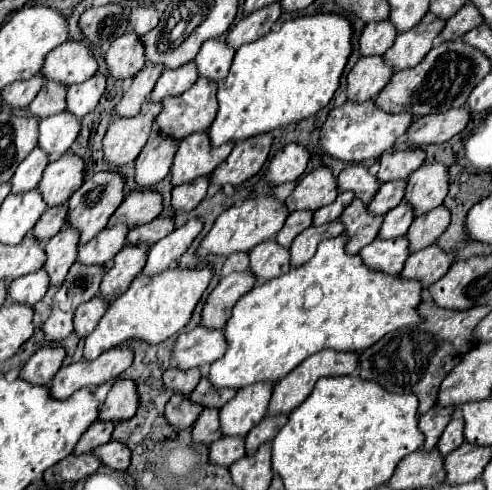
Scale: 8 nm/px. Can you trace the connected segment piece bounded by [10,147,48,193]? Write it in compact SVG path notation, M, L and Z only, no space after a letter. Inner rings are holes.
M38 147L18 165L14 177L10 179L10 185L12 185L12 191L10 193L26 193L26 191L32 191L40 177L42 177L42 171L44 167L48 165L48 157L44 157L44 151L40 151Z

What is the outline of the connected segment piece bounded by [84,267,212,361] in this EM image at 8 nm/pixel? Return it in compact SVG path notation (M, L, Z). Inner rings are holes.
M170 267L154 277L138 275L130 289L108 305L108 311L100 319L98 327L84 339L84 361L96 359L102 351L120 347L126 341L144 341L148 345L158 345L164 339L176 335L192 317L196 303L200 301L204 289L212 277L210 267L200 269L178 269Z

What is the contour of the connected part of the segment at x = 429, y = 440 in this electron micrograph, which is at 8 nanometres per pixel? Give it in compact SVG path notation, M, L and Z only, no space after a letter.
M432 407L428 413L424 413L418 421L418 429L422 431L424 435L424 447L422 451L430 451L432 447L436 447L444 427L448 425L450 421L450 415L452 415L454 409L442 409L442 407Z

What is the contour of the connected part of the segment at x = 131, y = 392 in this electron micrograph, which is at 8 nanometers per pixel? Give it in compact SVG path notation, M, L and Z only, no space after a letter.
M118 379L112 385L104 405L100 407L98 419L112 421L112 423L126 421L126 419L134 417L136 407L138 407L138 393L136 393L134 383L128 379Z

